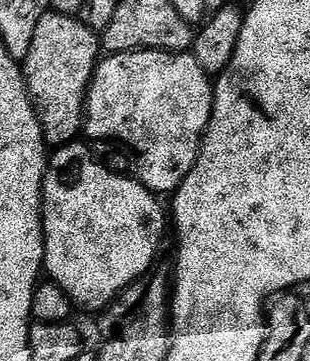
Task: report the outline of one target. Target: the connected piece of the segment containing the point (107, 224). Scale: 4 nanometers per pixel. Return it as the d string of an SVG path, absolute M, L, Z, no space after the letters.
M75 141L68 143L64 147L57 148L49 156L46 164L46 176L42 178L42 229L46 236L46 257L44 260L44 271L47 276L60 289L64 289L64 293L69 297L70 302L75 308L86 311L95 311L101 313L118 298L118 294L125 287L130 287L149 267L153 267L156 260L159 258L158 246L162 243L162 234L165 233L166 227L168 231L168 215L162 212L162 207L157 203L155 192L149 191L137 179L129 174L117 175L114 171L109 171L102 163L97 163L94 160L94 155L89 151L91 148L85 142Z

